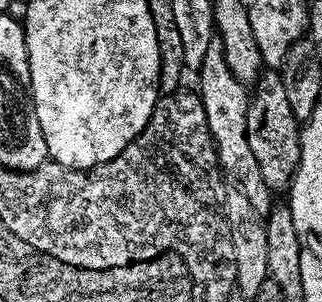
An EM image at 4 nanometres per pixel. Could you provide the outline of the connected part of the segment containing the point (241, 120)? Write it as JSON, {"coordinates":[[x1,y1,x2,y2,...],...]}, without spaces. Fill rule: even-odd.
{"coordinates":[[212,42,209,50,205,50,205,62,201,62,197,76,199,76,197,91,205,106,205,118,211,141,215,143,215,159,219,161,220,169,224,173,232,172,233,175,239,176,238,191,243,192,245,198,249,198,250,205,259,216,266,217,273,207,273,199,271,200,273,189,265,186,259,167,252,162,253,150,249,150,247,137,248,89,240,83,233,70,229,70,223,48,218,42]]}

